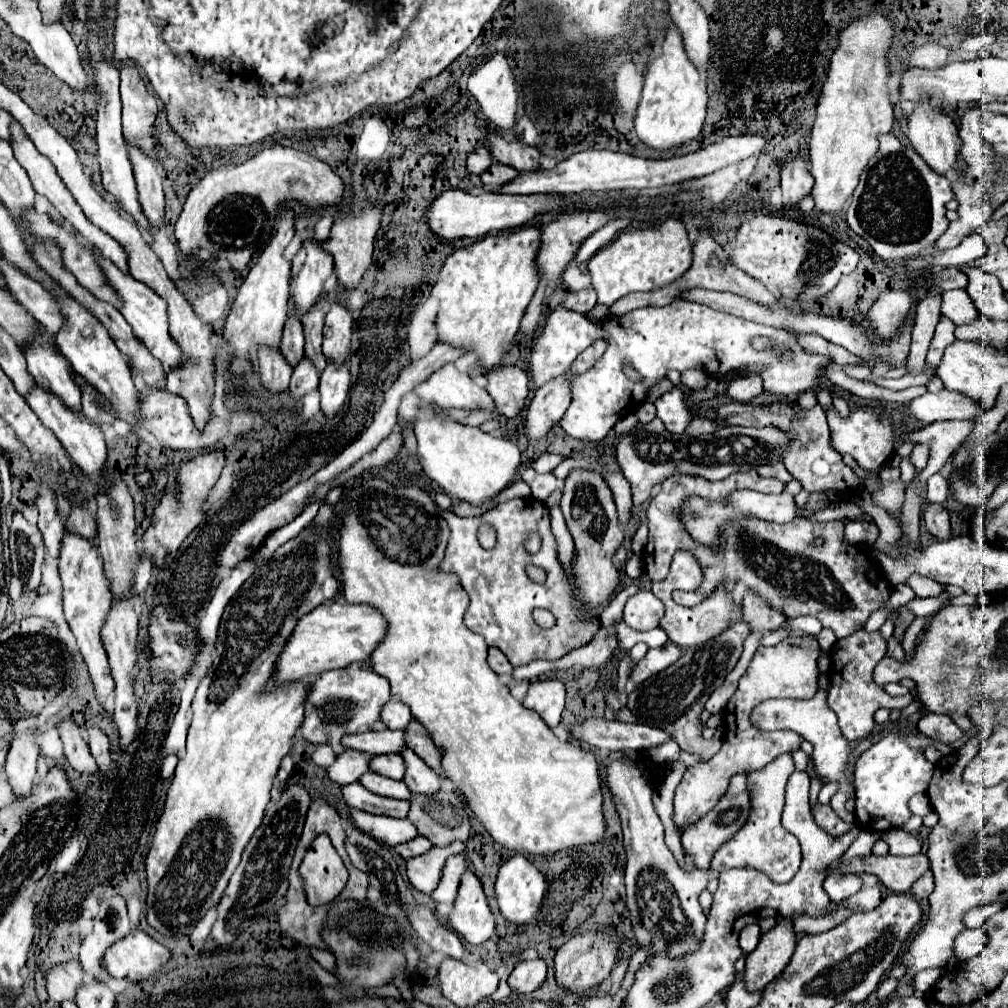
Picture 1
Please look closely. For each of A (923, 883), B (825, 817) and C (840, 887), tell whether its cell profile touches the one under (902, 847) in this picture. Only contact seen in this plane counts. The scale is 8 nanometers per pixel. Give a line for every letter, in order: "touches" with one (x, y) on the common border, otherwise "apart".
A: apart
B: apart
C: apart

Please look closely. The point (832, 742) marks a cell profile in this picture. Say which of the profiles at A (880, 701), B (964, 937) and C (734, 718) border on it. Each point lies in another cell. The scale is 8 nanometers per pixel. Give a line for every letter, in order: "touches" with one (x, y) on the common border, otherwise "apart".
A: touches (833, 710)
B: apart
C: touches (782, 698)

